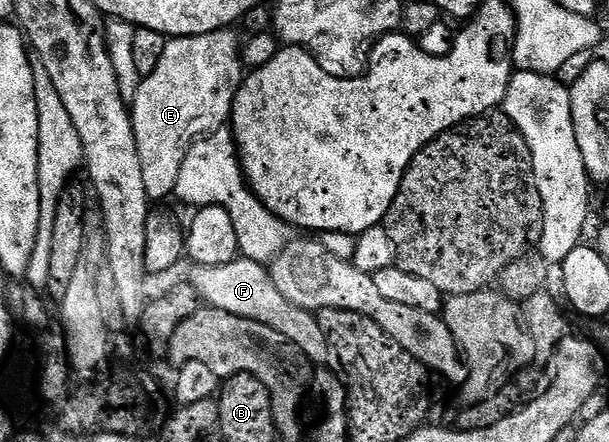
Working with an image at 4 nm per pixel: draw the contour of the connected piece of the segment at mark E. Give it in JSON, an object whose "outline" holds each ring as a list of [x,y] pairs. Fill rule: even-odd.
{"outline":[[[220,28],[218,32],[211,34],[195,34],[194,36],[175,36],[165,41],[163,58],[159,58],[159,66],[155,66],[155,71],[150,76],[142,79],[138,86],[138,92],[131,101],[131,115],[133,117],[133,133],[135,134],[135,146],[139,150],[139,166],[143,168],[143,186],[147,188],[147,194],[150,201],[165,200],[168,196],[172,197],[177,190],[179,182],[179,170],[187,158],[189,149],[201,139],[202,136],[208,136],[210,132],[217,132],[230,123],[233,114],[233,100],[237,96],[237,90],[241,87],[243,79],[243,44],[239,39],[238,33],[229,28]]]}

